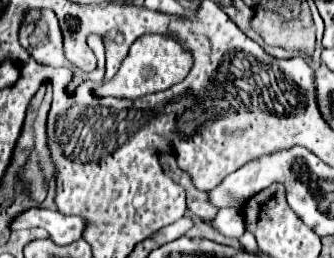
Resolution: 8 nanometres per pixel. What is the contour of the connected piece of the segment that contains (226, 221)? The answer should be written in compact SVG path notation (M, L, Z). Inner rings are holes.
M221 211L215 217L215 227L219 233L227 237L241 237L243 235L243 219L237 215L221 215Z

